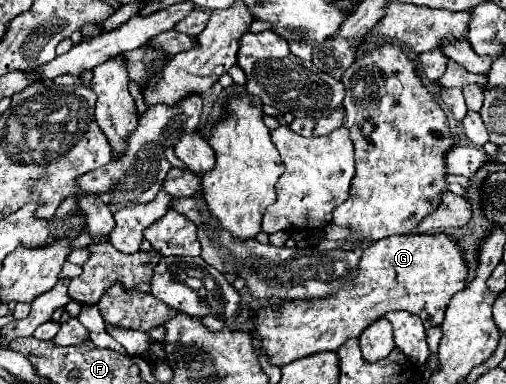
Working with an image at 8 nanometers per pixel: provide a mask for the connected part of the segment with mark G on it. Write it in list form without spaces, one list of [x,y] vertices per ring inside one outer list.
[[[444,232],[392,236],[362,250],[358,278],[340,288],[338,294],[264,306],[256,314],[254,326],[270,362],[284,366],[322,350],[338,350],[344,340],[358,338],[366,326],[390,310],[418,314],[426,330],[440,326],[450,298],[464,286],[468,286],[468,266],[458,238]]]

